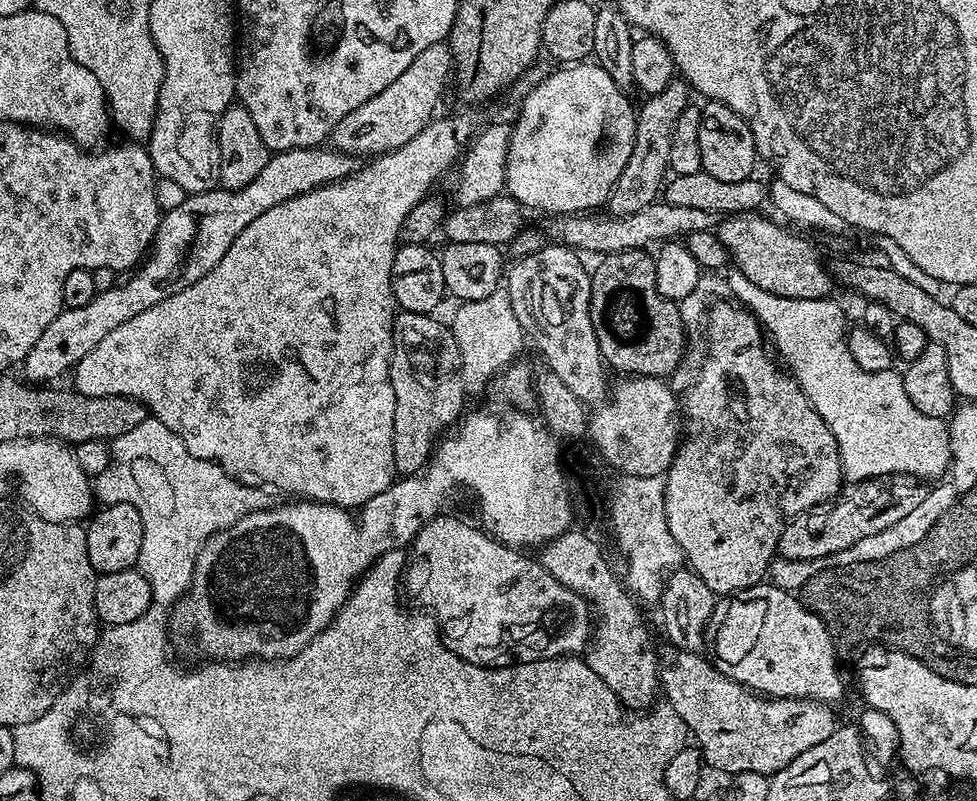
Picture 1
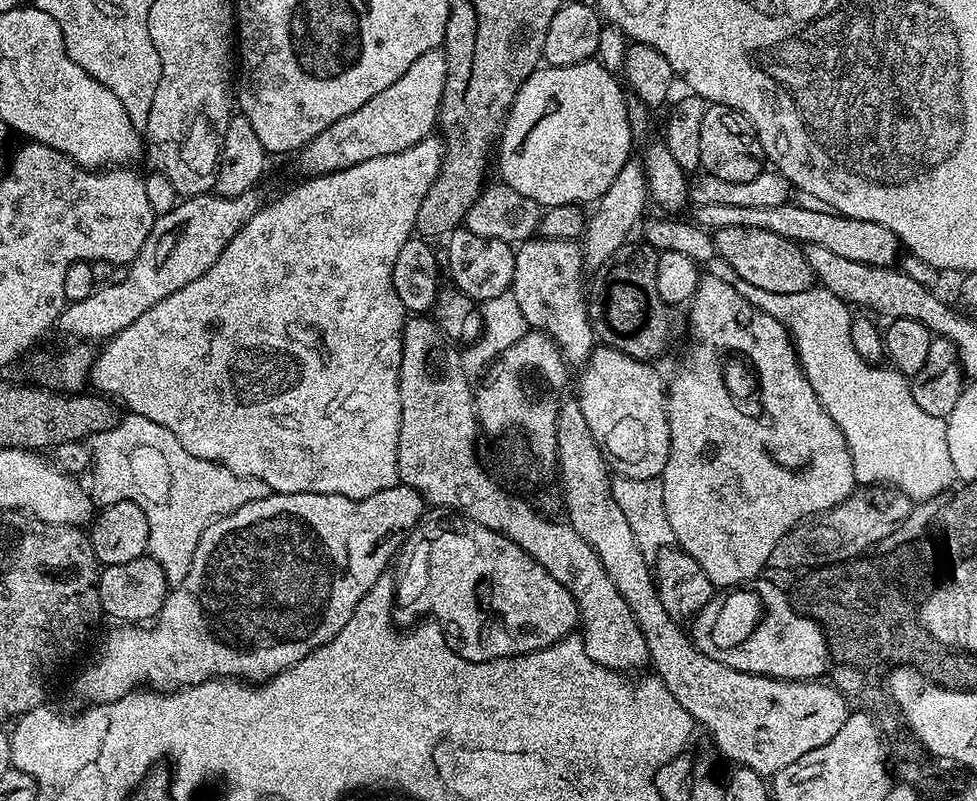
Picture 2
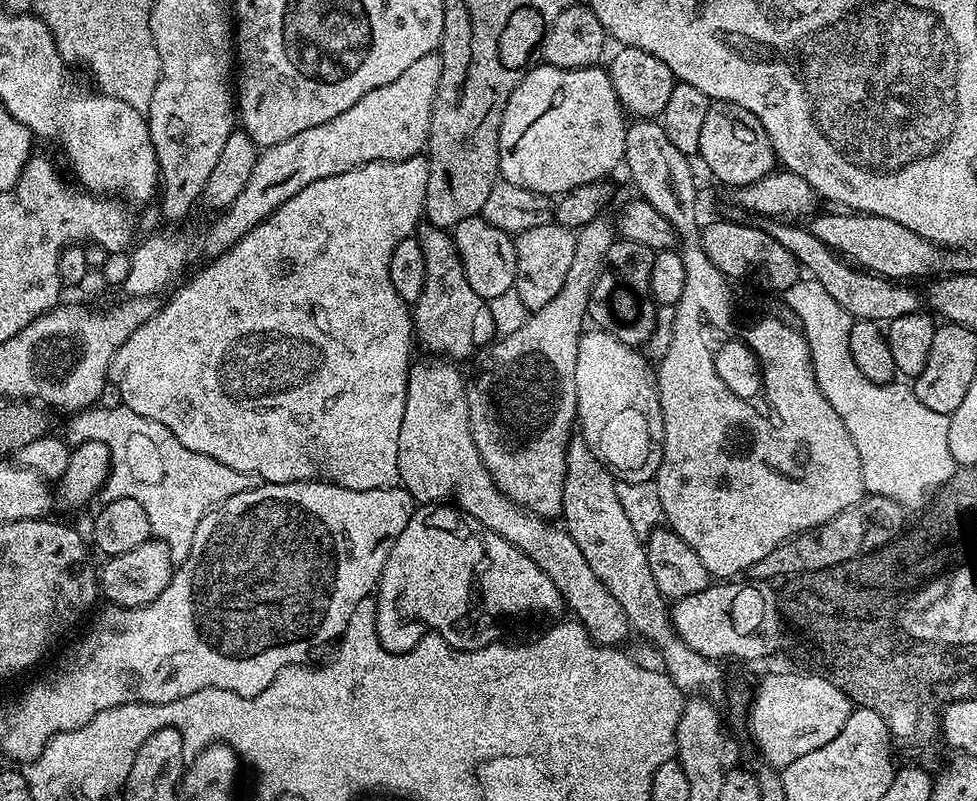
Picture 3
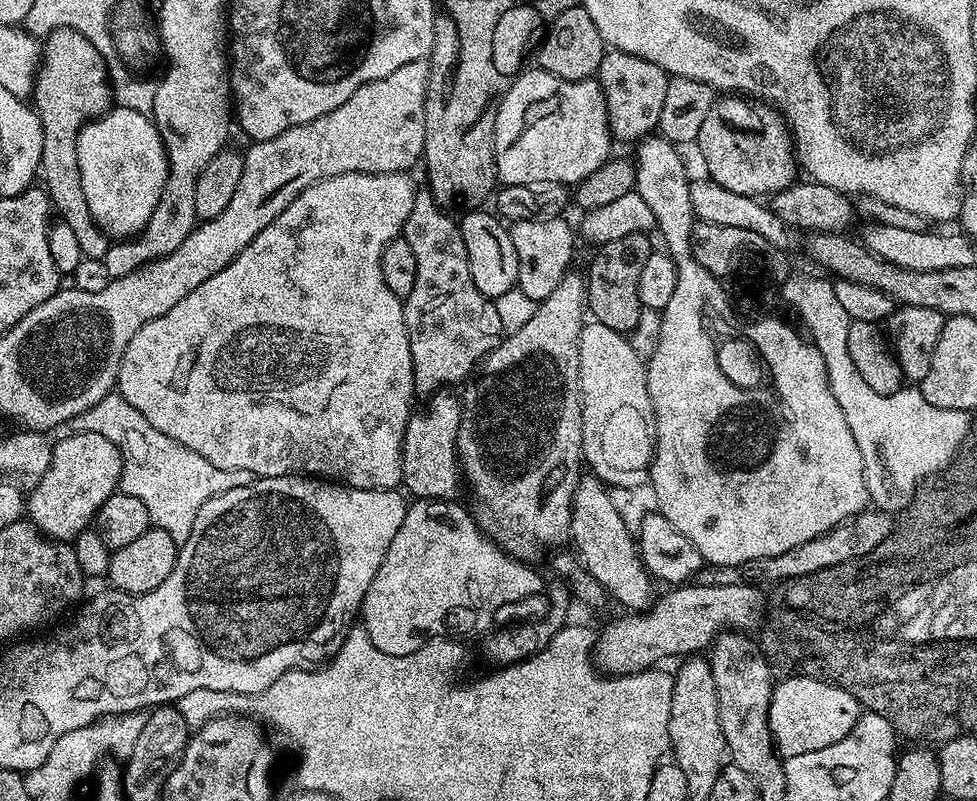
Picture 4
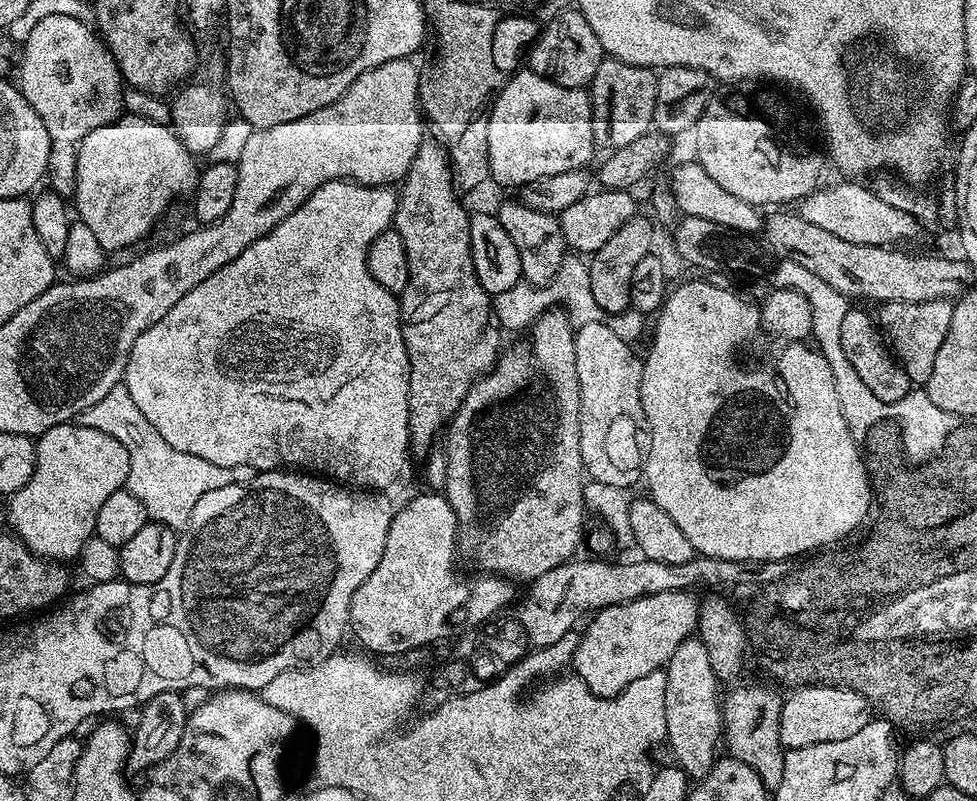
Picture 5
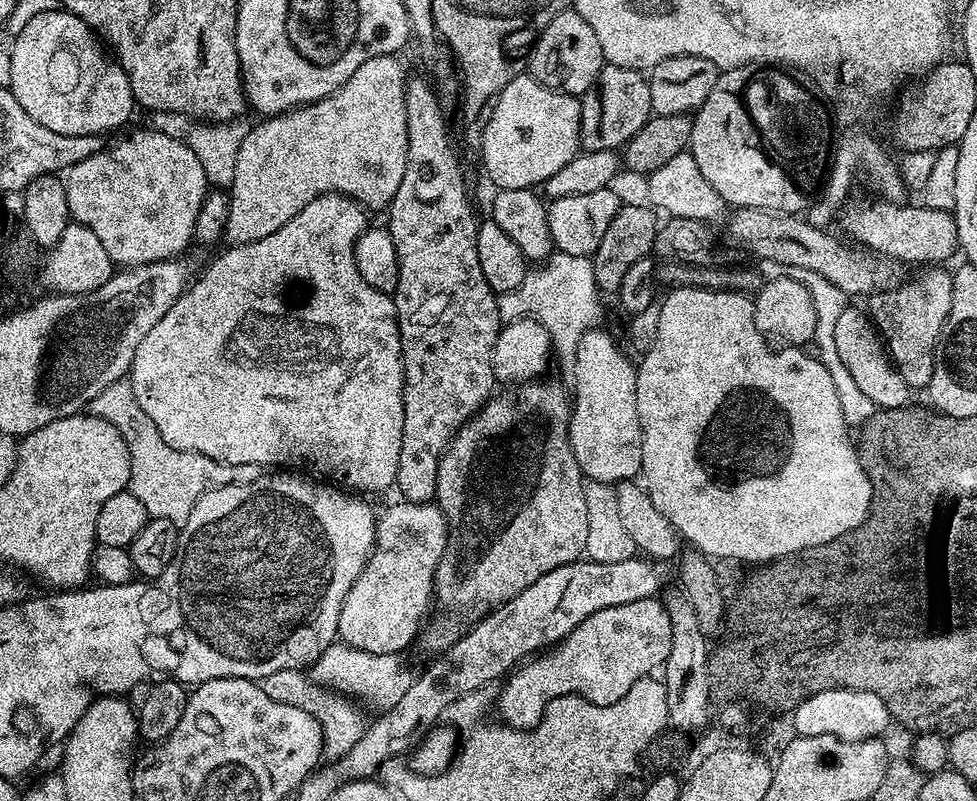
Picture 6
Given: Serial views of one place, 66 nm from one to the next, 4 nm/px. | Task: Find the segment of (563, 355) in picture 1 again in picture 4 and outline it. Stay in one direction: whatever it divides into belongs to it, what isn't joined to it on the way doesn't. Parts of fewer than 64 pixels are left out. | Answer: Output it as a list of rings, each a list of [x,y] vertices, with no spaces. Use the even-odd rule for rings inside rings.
[[[558,215],[511,221],[508,233],[514,242],[514,251],[518,253],[516,287],[526,294],[526,298],[537,302],[545,300],[554,294],[558,282],[562,282],[564,275],[573,267],[572,255],[576,252],[577,237],[573,225],[571,228],[564,219],[563,215]]]

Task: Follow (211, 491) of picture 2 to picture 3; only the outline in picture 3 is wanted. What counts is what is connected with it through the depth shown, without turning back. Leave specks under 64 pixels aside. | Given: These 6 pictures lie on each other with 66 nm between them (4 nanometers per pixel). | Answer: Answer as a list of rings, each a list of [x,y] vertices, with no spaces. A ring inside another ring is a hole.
[[[123,406],[100,407],[81,410],[69,419],[72,421],[68,424],[67,443],[75,446],[93,440],[106,445],[112,462],[104,487],[98,493],[99,503],[134,498],[146,510],[146,518],[150,518],[152,536],[170,550],[173,565],[180,565],[188,557],[194,530],[211,508],[261,483],[258,474],[230,470],[230,466],[222,466],[222,462],[206,454],[186,450],[160,422],[142,418],[142,414],[134,414],[134,410]]]

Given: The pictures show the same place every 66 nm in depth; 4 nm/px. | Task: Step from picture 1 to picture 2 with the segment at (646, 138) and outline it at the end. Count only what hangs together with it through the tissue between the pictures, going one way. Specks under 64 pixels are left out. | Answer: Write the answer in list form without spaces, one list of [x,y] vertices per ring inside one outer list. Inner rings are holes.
[[[629,158],[622,170],[618,170],[618,178],[610,182],[610,190],[606,190],[606,194],[602,194],[599,200],[595,201],[591,209],[592,217],[589,220],[587,217],[586,227],[582,232],[582,251],[584,263],[589,269],[601,268],[626,243],[631,237],[628,235],[631,234],[632,227],[641,223],[645,215],[644,207],[649,207],[649,204],[648,172],[639,159]]]

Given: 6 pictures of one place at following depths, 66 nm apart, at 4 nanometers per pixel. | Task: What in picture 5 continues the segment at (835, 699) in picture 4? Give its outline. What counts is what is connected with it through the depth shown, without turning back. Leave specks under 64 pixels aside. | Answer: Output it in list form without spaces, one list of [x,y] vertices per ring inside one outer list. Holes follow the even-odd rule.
[[[809,686],[789,691],[787,695],[780,706],[780,740],[785,749],[850,738],[850,734],[858,734],[870,719],[868,700],[854,690]]]

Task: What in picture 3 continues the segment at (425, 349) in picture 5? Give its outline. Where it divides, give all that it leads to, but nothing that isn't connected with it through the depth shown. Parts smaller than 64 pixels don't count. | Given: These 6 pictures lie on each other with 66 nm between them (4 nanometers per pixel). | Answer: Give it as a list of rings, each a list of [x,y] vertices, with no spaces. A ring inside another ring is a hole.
[[[421,227],[418,239],[422,246],[422,258],[426,258],[426,282],[411,309],[415,339],[419,343],[421,340],[429,353],[461,362],[467,356],[474,355],[476,348],[483,349],[493,343],[497,331],[490,306],[487,300],[474,294],[470,282],[466,282],[455,239],[445,229]]]

